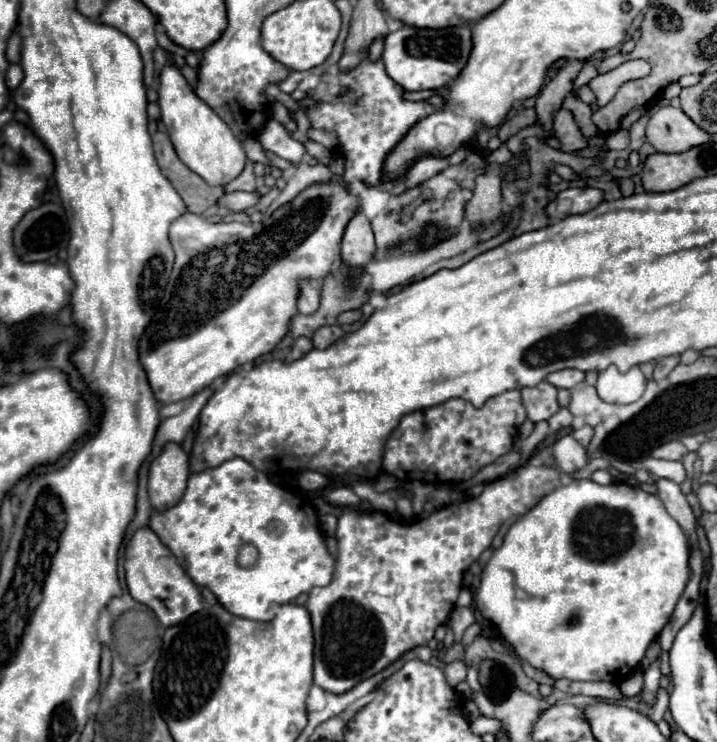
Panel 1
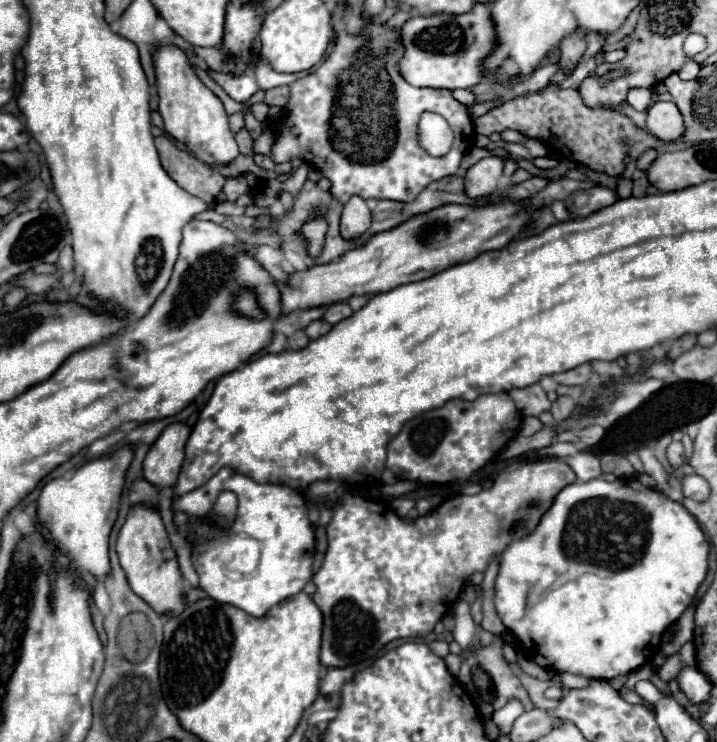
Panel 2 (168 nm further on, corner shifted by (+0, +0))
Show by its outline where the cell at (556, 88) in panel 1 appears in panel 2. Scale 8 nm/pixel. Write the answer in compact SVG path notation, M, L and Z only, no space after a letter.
M577 28L575 32L571 32L569 36L565 36L559 44L561 48L561 66L565 72L575 70L577 62L581 60L583 52L587 50L587 40L585 40L585 32L581 28Z

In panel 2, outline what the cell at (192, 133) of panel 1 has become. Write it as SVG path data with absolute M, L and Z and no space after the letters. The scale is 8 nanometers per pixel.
M175 44L159 46L153 56L153 70L157 76L159 112L163 116L165 130L209 166L219 166L235 160L239 156L239 150L235 134L227 124L227 112L221 100L199 80L187 54Z

